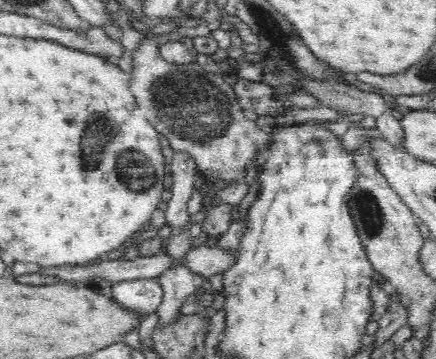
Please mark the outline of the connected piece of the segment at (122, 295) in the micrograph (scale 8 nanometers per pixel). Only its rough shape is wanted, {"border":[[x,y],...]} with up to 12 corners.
{"border":[[159,278],[114,284],[113,298],[152,313],[165,288]]}

